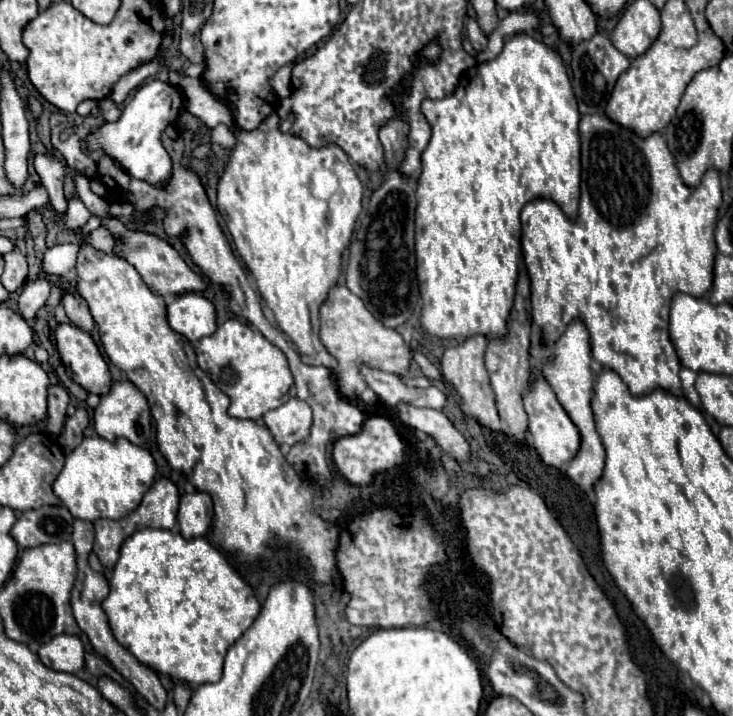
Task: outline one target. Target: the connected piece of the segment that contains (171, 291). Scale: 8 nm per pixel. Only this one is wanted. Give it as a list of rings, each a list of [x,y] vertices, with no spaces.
[[[76,174],[74,176],[74,184],[76,184],[76,192],[78,192],[78,198],[82,200],[82,204],[90,210],[92,216],[98,216],[102,226],[112,234],[114,238],[114,254],[128,260],[142,276],[142,280],[148,284],[148,288],[162,296],[162,298],[168,298],[168,296],[178,296],[182,292],[194,292],[194,290],[204,290],[204,282],[202,278],[192,272],[188,268],[188,264],[182,260],[182,256],[160,236],[156,234],[150,234],[150,232],[144,232],[144,230],[132,230],[128,228],[126,224],[122,224],[118,218],[110,216],[108,214],[108,202],[96,194],[90,192],[88,188],[88,178],[82,176],[82,174]]]

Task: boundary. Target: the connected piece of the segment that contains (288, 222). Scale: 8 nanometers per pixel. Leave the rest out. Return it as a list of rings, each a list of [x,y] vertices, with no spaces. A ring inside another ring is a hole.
[[[276,114],[268,116],[256,130],[250,130],[250,132],[244,132],[244,130],[238,130],[236,126],[232,126],[230,130],[236,134],[238,138],[238,144],[234,146],[232,150],[232,156],[230,156],[230,162],[226,164],[226,170],[220,178],[220,184],[218,184],[218,210],[232,234],[232,240],[234,240],[234,246],[240,254],[240,258],[244,260],[244,264],[248,266],[250,274],[254,276],[256,280],[256,286],[258,286],[258,292],[262,294],[266,306],[274,312],[274,318],[276,318],[276,324],[278,328],[292,340],[292,344],[296,346],[298,354],[302,356],[302,362],[304,364],[310,364],[310,366],[324,366],[324,368],[338,368],[338,362],[334,360],[334,356],[330,356],[330,352],[326,352],[322,340],[320,340],[320,306],[326,302],[326,296],[330,292],[330,288],[334,288],[338,284],[338,278],[342,274],[342,252],[348,248],[350,244],[350,238],[352,238],[352,232],[354,232],[354,224],[358,220],[358,214],[362,212],[362,184],[348,160],[348,156],[342,152],[342,148],[338,146],[322,146],[322,148],[310,148],[302,138],[298,136],[292,136],[292,134],[282,134],[278,130],[278,124],[280,124],[280,118]]]

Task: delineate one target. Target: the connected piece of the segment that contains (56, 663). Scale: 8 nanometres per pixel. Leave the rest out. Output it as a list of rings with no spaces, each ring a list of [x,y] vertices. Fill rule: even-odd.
[[[62,634],[54,636],[54,640],[46,642],[38,650],[40,660],[54,670],[76,674],[84,668],[84,648],[78,636]]]

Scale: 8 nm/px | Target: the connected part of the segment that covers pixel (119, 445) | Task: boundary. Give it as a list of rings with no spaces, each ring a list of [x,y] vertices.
[[[88,436],[74,448],[64,462],[62,472],[52,484],[54,494],[74,518],[94,522],[98,518],[126,518],[140,504],[144,492],[152,486],[156,474],[154,458],[148,450],[120,438],[108,442],[100,436]]]

